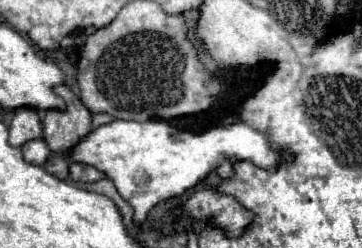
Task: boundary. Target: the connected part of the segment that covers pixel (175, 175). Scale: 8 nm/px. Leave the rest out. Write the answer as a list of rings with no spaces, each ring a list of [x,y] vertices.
[[[112,120],[110,124],[98,126],[76,146],[72,146],[68,158],[104,172],[114,182],[118,194],[134,208],[132,222],[140,224],[152,206],[166,198],[184,194],[188,188],[196,186],[202,178],[216,170],[222,160],[252,160],[260,168],[274,170],[278,160],[286,160],[290,154],[274,152],[260,132],[248,124],[242,124],[240,120],[210,128],[202,134],[176,130],[176,126],[164,120]]]

